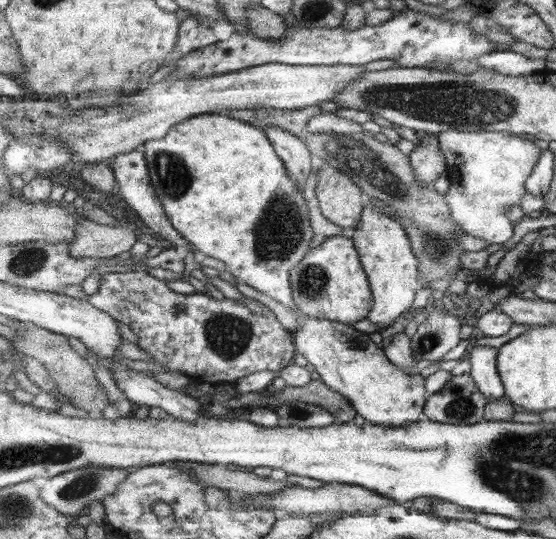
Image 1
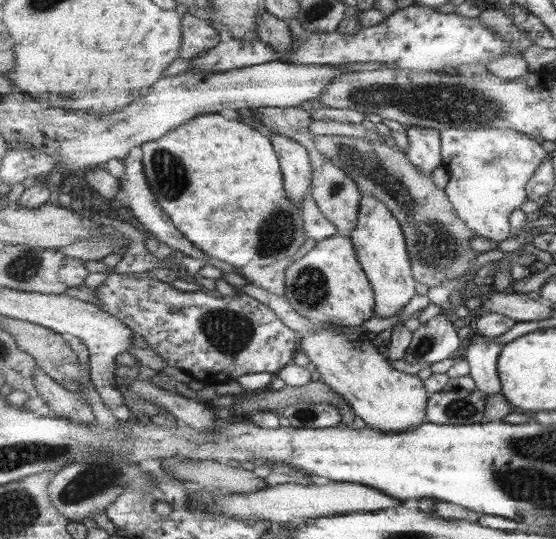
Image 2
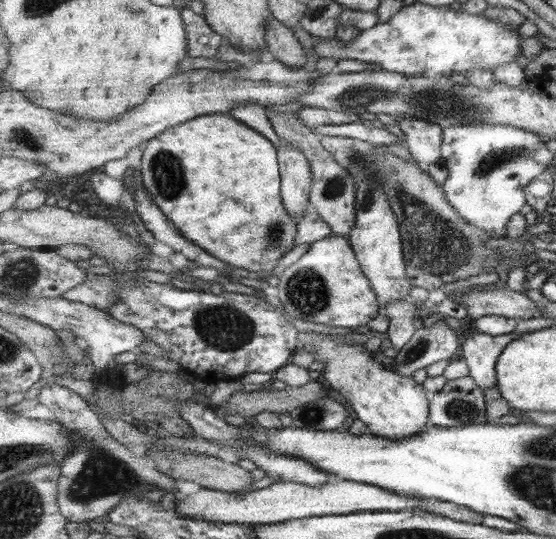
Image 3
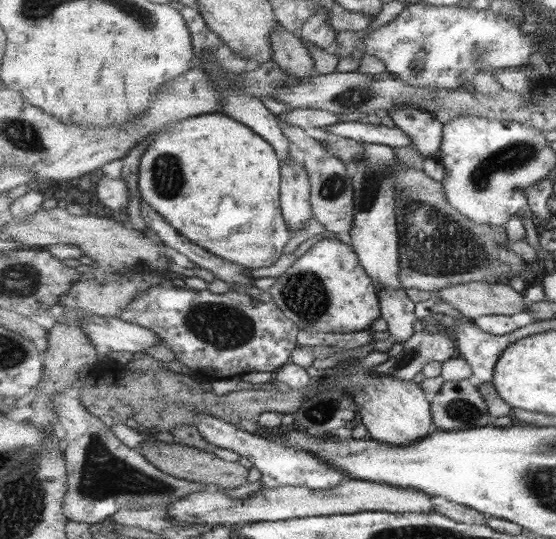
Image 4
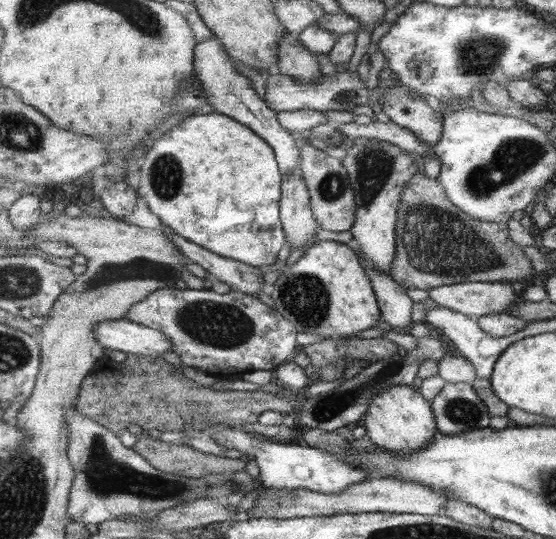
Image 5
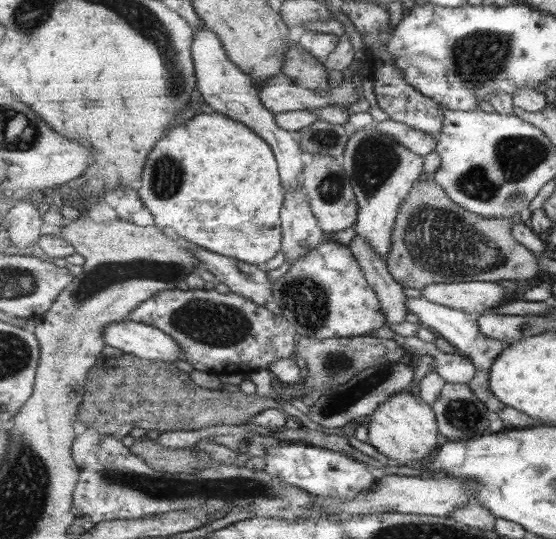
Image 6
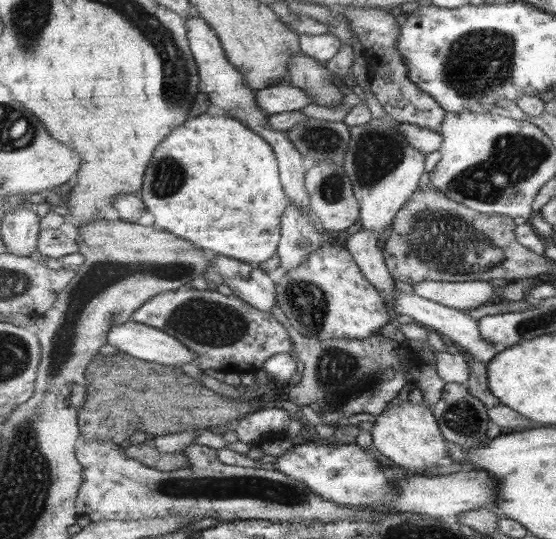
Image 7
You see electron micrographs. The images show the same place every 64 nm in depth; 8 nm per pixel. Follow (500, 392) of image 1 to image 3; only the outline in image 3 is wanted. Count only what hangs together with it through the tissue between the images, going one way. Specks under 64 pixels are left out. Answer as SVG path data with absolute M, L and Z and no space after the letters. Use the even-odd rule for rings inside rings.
M468 325L460 332L463 335L462 358L470 367L470 376L480 388L496 388L498 386L496 367L500 354L511 341L525 333L516 331L508 335L491 336L476 330L474 325Z

